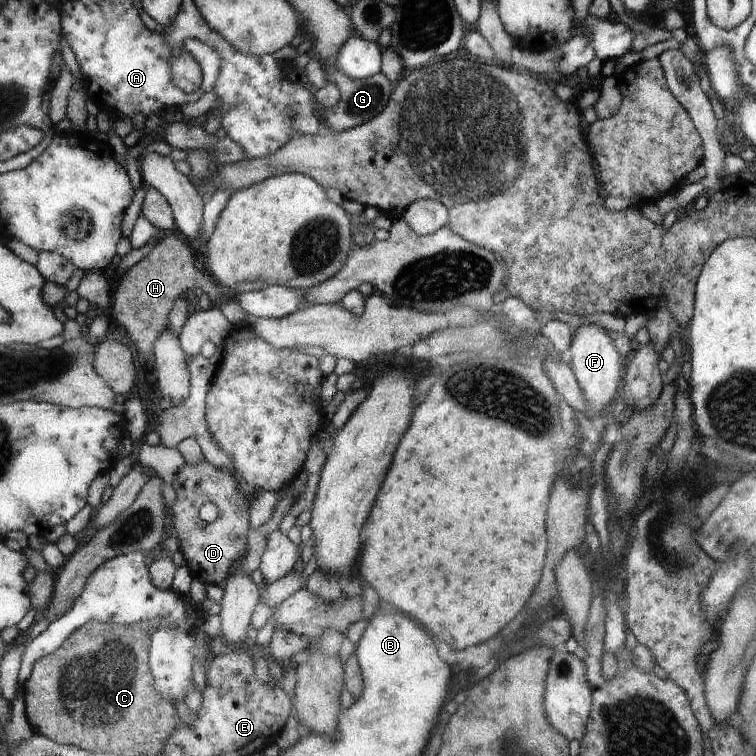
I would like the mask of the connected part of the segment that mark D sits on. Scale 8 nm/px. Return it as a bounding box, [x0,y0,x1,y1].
[169,459,251,587]

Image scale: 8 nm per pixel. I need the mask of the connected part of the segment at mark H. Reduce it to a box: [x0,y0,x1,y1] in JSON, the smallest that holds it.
[110,231,239,371]

